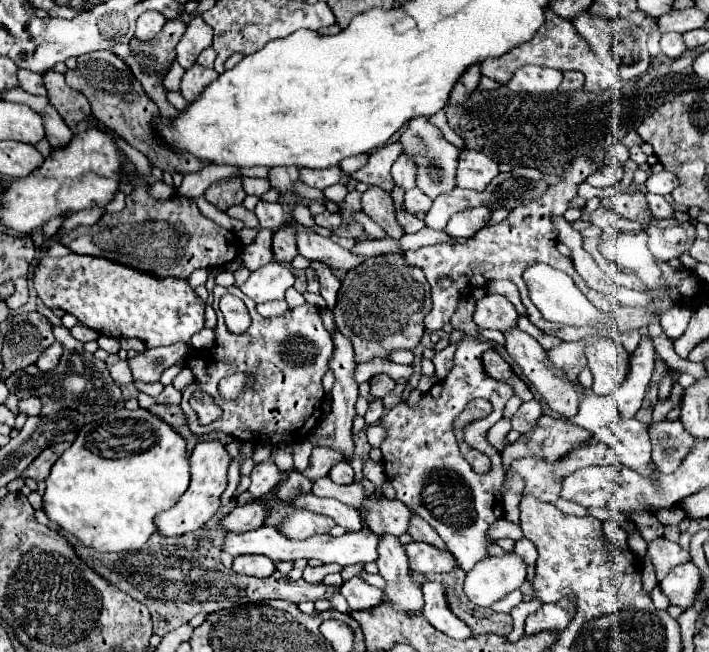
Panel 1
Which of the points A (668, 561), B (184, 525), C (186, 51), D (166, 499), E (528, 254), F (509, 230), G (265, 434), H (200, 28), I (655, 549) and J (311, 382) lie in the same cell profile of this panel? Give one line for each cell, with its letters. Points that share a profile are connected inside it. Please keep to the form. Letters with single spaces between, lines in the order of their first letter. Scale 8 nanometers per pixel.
A I
B
C H
D
E F
G J

